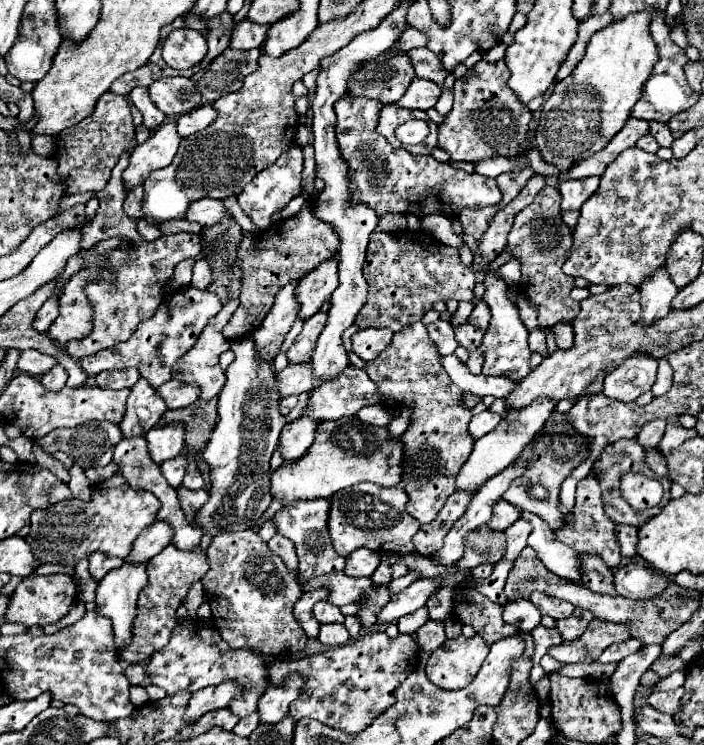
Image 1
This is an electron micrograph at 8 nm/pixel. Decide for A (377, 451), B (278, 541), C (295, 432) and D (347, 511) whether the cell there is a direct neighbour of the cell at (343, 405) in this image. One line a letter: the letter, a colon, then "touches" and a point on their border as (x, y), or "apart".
A: touches (337, 419)
B: apart
C: touches (310, 416)
D: apart

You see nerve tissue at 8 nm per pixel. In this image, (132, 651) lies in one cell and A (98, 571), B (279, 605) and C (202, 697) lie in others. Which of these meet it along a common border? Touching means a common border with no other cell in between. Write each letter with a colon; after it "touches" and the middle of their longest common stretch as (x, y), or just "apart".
A: apart
B: touches (209, 565)
C: apart

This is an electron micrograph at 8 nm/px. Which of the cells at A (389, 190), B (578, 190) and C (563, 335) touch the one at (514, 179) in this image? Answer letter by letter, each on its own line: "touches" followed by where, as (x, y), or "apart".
A: touches (499, 190)
B: apart
C: apart

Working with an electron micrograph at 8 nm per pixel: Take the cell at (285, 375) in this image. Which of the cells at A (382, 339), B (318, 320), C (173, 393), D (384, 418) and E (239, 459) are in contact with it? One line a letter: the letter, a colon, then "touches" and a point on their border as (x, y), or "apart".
A: apart
B: touches (300, 362)
C: apart
D: apart
E: touches (278, 385)

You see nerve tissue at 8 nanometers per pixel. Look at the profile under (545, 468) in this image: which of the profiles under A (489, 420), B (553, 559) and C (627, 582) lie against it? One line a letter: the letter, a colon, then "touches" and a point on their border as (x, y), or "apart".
A: apart
B: touches (539, 518)
C: apart

